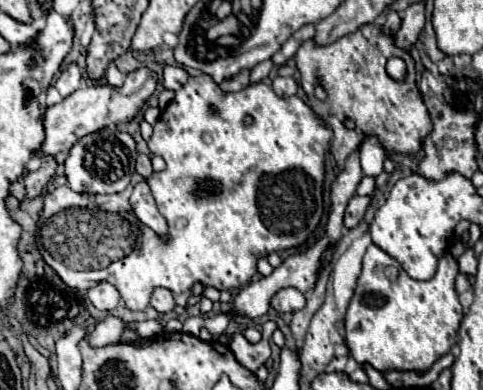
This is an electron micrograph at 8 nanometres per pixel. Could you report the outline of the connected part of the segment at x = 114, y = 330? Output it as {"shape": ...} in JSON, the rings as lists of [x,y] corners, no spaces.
{"shape":[[[106,316],[86,336],[86,342],[90,342],[90,346],[108,346],[108,344],[118,342],[122,332],[124,332],[124,322],[120,318],[116,318],[116,316]]]}

